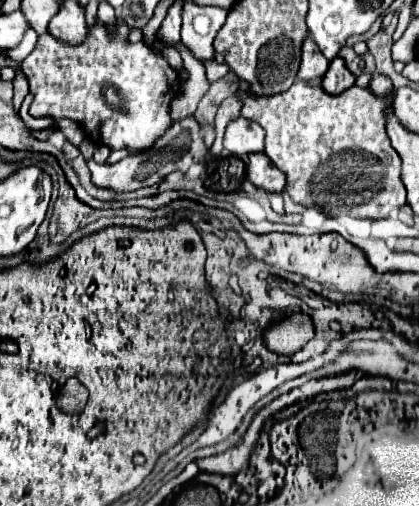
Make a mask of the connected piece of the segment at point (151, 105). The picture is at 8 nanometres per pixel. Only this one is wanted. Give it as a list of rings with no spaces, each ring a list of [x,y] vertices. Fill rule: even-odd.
[[[120,18],[114,36],[108,36],[98,20],[80,46],[58,44],[56,38],[44,32],[36,48],[22,62],[22,72],[34,94],[30,116],[72,118],[80,122],[94,144],[108,146],[110,150],[150,150],[172,126],[170,106],[176,96],[174,92],[180,90],[180,82],[176,84],[176,72],[152,46],[144,42],[128,44],[128,32],[130,28],[122,26]]]

